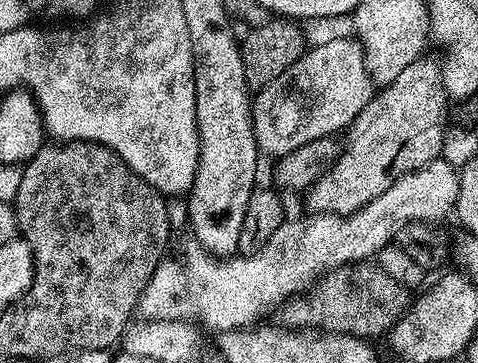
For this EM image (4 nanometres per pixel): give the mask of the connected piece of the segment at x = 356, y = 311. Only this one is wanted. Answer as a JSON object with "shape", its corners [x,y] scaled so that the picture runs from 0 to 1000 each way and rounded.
{"shape":[[[778,713],[749,716],[743,727],[720,727],[713,738],[684,752],[682,760],[672,763],[653,793],[640,793],[636,804],[626,804],[621,813],[611,815],[607,826],[598,826],[594,837],[577,851],[575,873],[579,871],[577,890],[590,904],[607,909],[678,909],[684,915],[715,915],[720,926],[751,926],[757,931],[782,931],[780,926],[803,928],[826,898],[826,887],[835,887],[860,835],[858,796],[845,793],[835,777],[826,777],[826,766],[818,766],[818,755],[810,755],[810,744],[801,744],[797,730],[782,722]]]}

